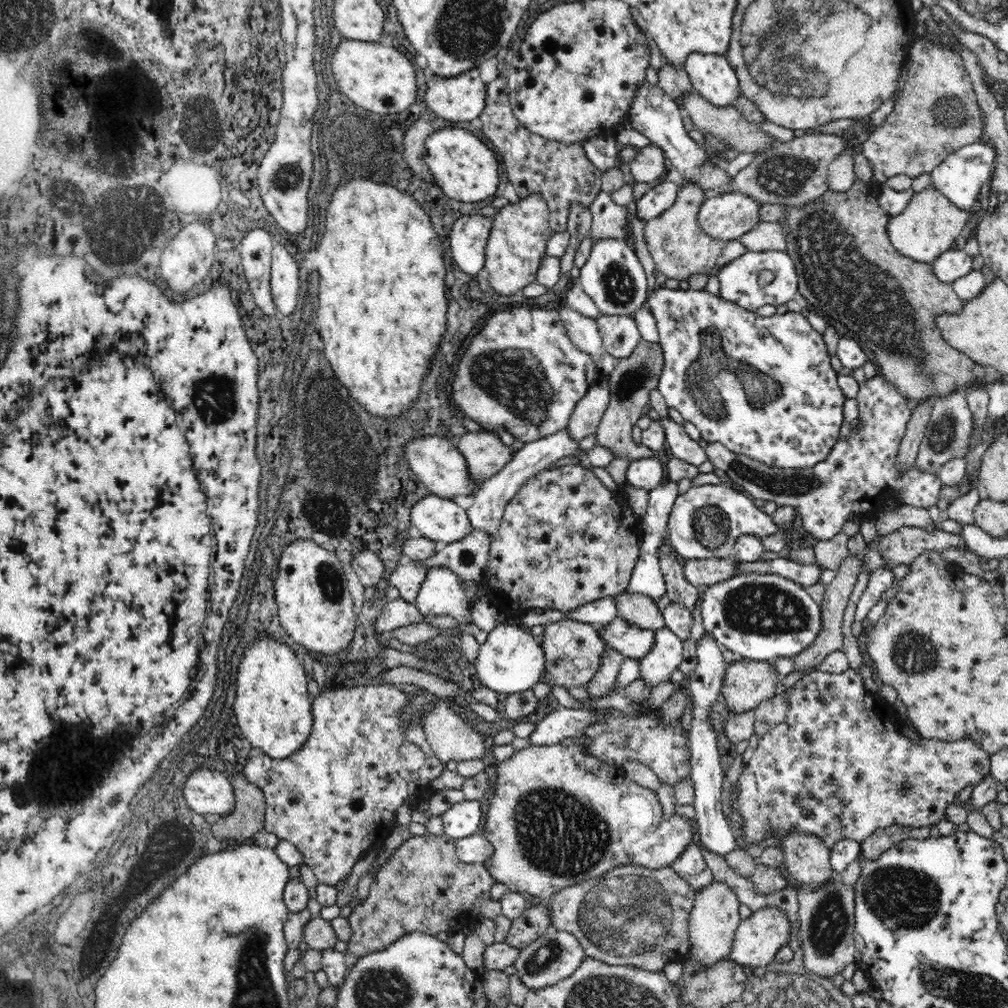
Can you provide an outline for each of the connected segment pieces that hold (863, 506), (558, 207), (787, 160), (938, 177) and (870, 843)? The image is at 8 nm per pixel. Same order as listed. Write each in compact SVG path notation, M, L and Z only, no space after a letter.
M882 376L864 380L860 384L856 402L860 410L858 428L852 430L850 438L836 442L832 454L828 454L828 458L824 462L818 462L814 468L770 468L762 462L730 452L722 446L722 442L708 444L708 462L714 468L726 472L726 476L740 484L746 490L746 494L754 498L758 504L776 502L778 506L794 506L796 516L802 518L802 526L814 542L832 540L834 536L842 534L850 518L878 518L882 512L880 506L890 498L898 498L900 506L936 506L940 490L944 488L936 474L920 472L918 466L912 466L906 474L898 474L898 454L902 438L906 436L908 422L912 418L912 402L908 402L898 392L898 388L892 388Z
M498 78L486 86L486 108L478 122L482 124L482 136L486 136L498 152L502 152L508 178L514 184L520 200L528 198L530 194L544 196L544 202L550 208L550 230L554 234L568 230L568 216L574 202L588 208L602 192L602 170L586 156L586 150L580 142L554 142L534 136L526 126L522 126L512 110L508 78Z
M834 134L802 136L786 144L776 144L770 150L756 154L750 166L734 176L736 192L764 204L782 204L792 208L804 208L806 202L820 198L830 190L828 166L844 152L844 140Z
M974 142L970 146L962 146L954 154L950 154L936 170L932 172L932 186L942 192L952 204L960 206L960 210L970 210L982 192L982 186L990 182L990 174L996 162L996 148L992 142Z
M888 826L888 828L880 828L874 834L870 834L864 842L860 842L864 862L878 860L892 846L896 846L898 842L908 840L910 838L910 830L912 828L908 828L908 826Z

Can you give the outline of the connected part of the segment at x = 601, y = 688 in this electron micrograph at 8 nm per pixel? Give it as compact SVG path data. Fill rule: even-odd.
M606 648L604 650L604 654L602 654L602 664L600 664L600 670L596 672L596 676L590 680L590 684L586 686L586 690L588 690L588 696L594 700L598 700L598 698L604 698L604 696L608 696L610 692L612 692L612 688L614 688L614 684L616 684L616 676L618 676L618 672L620 672L620 666L624 664L624 656L618 652L618 650L614 650L614 648Z

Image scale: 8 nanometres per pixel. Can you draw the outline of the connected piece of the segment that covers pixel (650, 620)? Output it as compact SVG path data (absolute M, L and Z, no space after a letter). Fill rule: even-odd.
M624 592L622 596L616 598L616 606L618 606L618 616L628 620L630 624L636 624L644 630L654 630L654 632L666 628L664 614L658 610L656 602L650 596Z

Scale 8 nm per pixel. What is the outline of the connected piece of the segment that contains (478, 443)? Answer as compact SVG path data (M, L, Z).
M468 432L456 440L460 454L466 460L470 478L480 484L496 476L508 462L512 462L514 452L502 444L498 434L490 432Z

